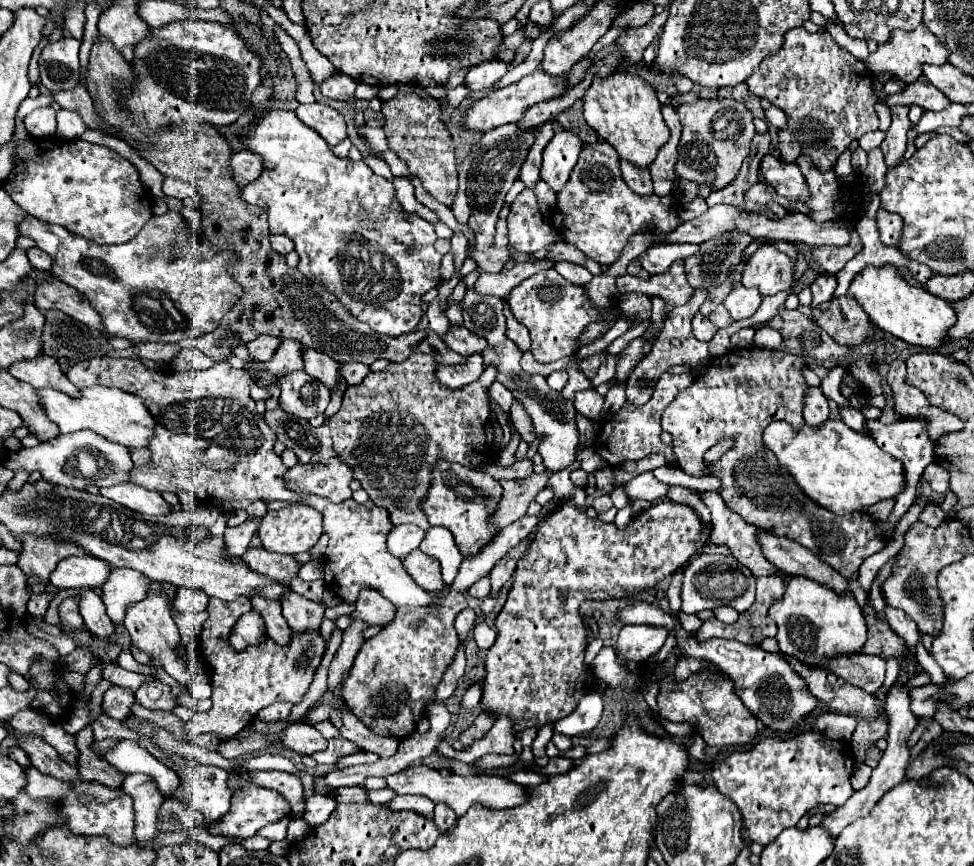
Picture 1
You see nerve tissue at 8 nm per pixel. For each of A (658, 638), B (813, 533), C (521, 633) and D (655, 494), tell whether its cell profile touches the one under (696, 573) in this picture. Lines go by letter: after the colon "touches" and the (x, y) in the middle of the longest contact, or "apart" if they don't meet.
A: apart
B: apart
C: touches (691, 558)
D: apart

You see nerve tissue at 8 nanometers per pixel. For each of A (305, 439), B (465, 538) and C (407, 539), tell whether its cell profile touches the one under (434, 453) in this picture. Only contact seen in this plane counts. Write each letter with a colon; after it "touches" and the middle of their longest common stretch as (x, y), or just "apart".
A: touches (331, 438)
B: touches (430, 479)
C: touches (408, 522)

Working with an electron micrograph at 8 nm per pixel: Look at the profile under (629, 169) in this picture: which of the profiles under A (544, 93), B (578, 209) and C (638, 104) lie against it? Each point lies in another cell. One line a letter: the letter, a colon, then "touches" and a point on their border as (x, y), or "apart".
A: apart
B: touches (627, 184)
C: touches (633, 163)

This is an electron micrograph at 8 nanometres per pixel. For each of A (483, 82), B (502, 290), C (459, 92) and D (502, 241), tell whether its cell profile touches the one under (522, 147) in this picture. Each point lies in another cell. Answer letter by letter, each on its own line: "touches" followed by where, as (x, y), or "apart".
A: apart
B: touches (493, 272)
C: apart
D: touches (493, 238)

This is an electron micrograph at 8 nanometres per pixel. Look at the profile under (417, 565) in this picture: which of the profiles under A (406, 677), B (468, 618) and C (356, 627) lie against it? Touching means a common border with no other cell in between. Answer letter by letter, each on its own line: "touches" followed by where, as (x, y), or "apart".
A: touches (440, 592)
B: apart
C: apart

